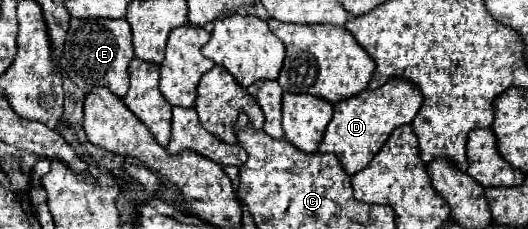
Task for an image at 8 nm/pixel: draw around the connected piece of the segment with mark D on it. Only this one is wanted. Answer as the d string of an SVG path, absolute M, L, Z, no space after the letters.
M388 80L378 90L364 90L354 98L334 104L334 118L326 126L324 140L318 146L318 152L334 152L342 168L354 176L380 152L394 128L410 124L422 106L420 90L406 80Z

